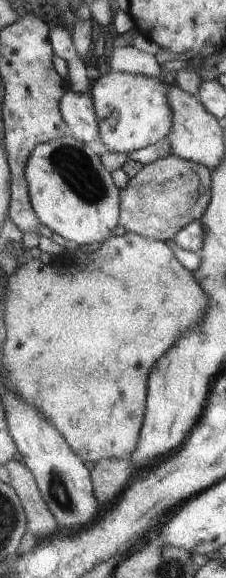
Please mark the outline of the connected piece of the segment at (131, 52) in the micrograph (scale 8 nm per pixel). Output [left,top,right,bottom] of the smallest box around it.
[108,45,163,79]

